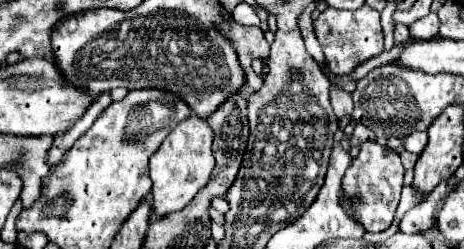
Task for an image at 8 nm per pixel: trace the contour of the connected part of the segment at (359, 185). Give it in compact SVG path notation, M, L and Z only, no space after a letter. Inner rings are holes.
M366 141L360 145L358 157L352 161L348 171L344 173L342 189L346 195L352 197L356 221L360 225L364 225L366 231L380 233L392 225L394 213L396 213L396 207L400 201L402 177L404 177L404 167L400 163L400 155L396 151L382 147L378 143L372 143L372 141ZM354 195L360 195L358 203L354 201Z

